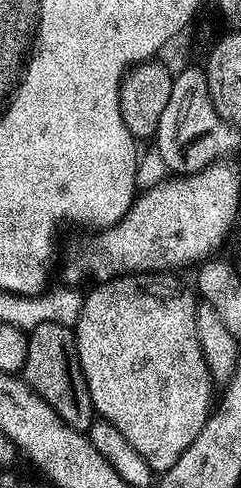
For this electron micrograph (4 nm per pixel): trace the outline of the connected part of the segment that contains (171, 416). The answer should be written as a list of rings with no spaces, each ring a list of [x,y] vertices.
[[[152,273],[126,274],[124,278],[94,285],[93,291],[84,295],[83,312],[79,312],[75,327],[79,364],[87,380],[94,411],[127,436],[131,448],[143,456],[154,472],[169,470],[171,464],[187,452],[215,402],[215,383],[209,377],[203,348],[199,348],[199,336],[195,332],[198,299],[192,289],[172,286],[161,278],[164,277]]]

